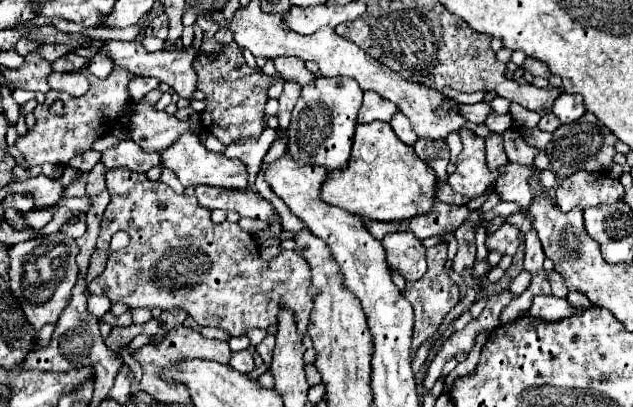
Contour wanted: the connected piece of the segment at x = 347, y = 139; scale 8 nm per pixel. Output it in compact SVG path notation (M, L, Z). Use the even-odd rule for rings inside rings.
M315 77L315 83L303 87L295 103L291 125L287 131L289 153L293 155L293 159L301 163L321 165L327 171L345 169L351 155L353 133L357 125L355 119L361 107L361 97L363 91L353 79Z

